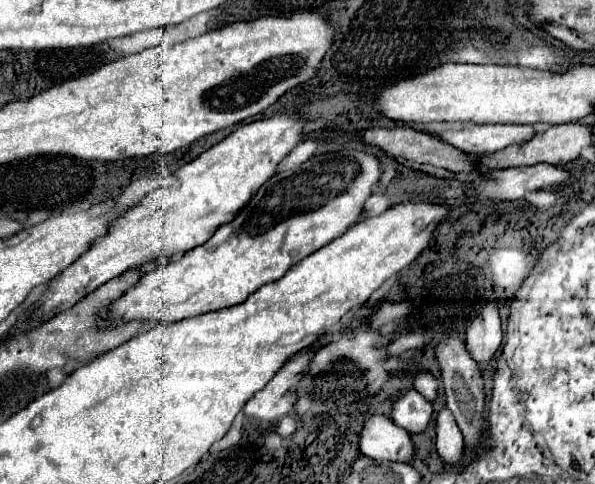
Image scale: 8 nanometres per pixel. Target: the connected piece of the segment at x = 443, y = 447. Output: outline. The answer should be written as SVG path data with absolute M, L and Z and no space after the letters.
M442 406L436 416L436 434L438 434L438 454L448 464L460 464L462 462L462 434L460 428L452 416L452 412Z

